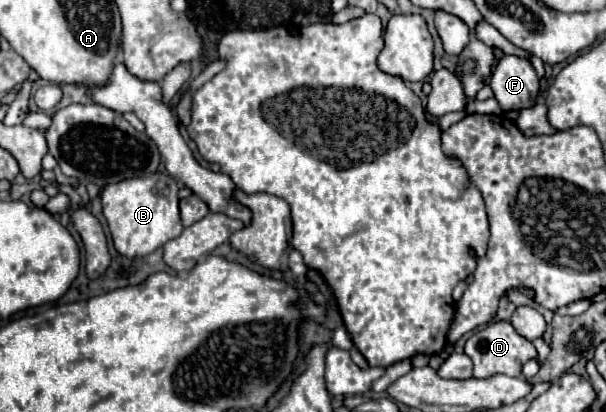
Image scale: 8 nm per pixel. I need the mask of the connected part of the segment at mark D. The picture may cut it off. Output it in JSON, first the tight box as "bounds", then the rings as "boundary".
{"bounds":[466,320,538,378],"boundary":[[[508,320],[492,322],[484,330],[470,336],[468,342],[466,342],[466,354],[474,362],[474,378],[490,378],[494,374],[520,376],[522,374],[522,364],[532,360],[532,358],[538,358],[538,352],[534,348],[534,344],[524,340],[522,336],[518,336]]]}

